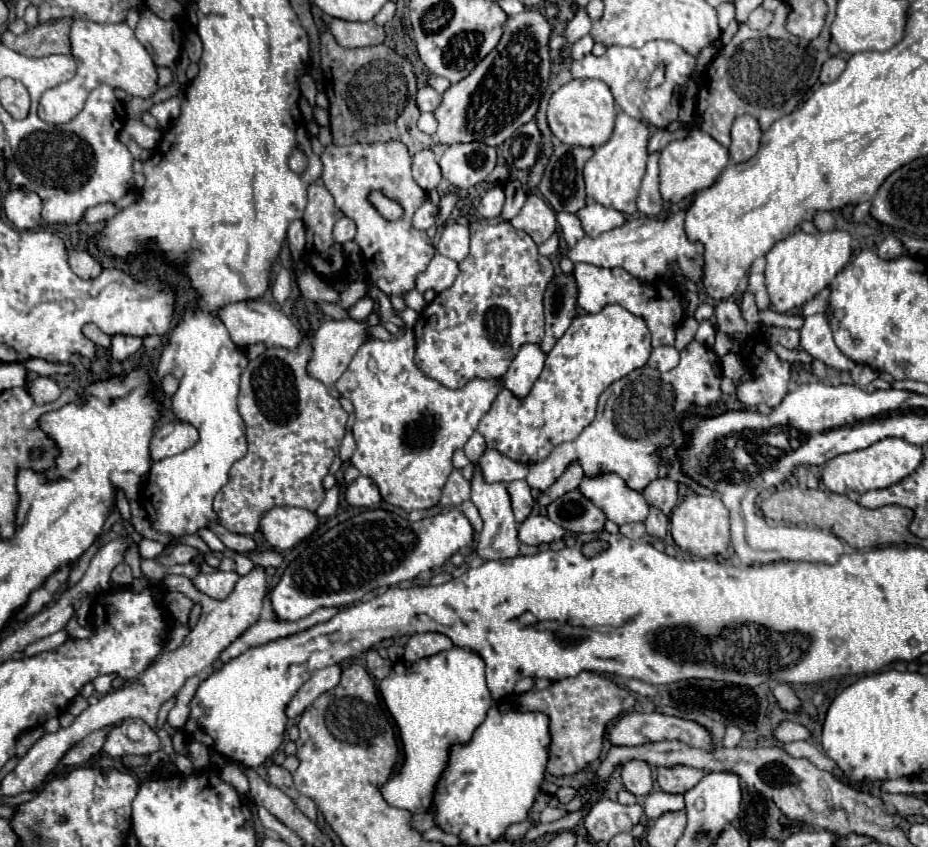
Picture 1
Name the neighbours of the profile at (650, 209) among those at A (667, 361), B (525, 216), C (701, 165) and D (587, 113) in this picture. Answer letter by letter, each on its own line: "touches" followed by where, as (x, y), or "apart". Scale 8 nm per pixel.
A: apart
B: apart
C: touches (658, 181)
D: apart

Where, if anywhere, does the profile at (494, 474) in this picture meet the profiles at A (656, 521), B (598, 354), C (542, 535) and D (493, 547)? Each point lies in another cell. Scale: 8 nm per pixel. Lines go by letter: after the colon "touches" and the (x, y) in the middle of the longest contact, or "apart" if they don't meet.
A: apart
B: touches (508, 456)
C: apart
D: touches (484, 477)

